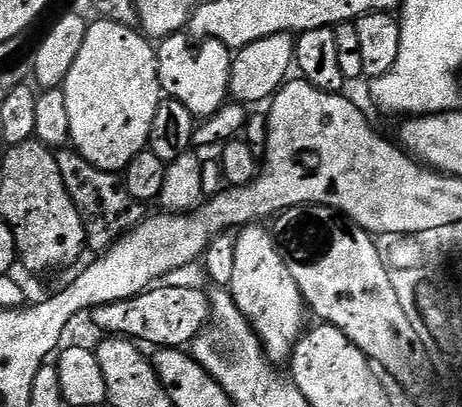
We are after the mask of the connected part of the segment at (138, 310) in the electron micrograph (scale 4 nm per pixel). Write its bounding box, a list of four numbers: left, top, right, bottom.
[88,284,209,348]

